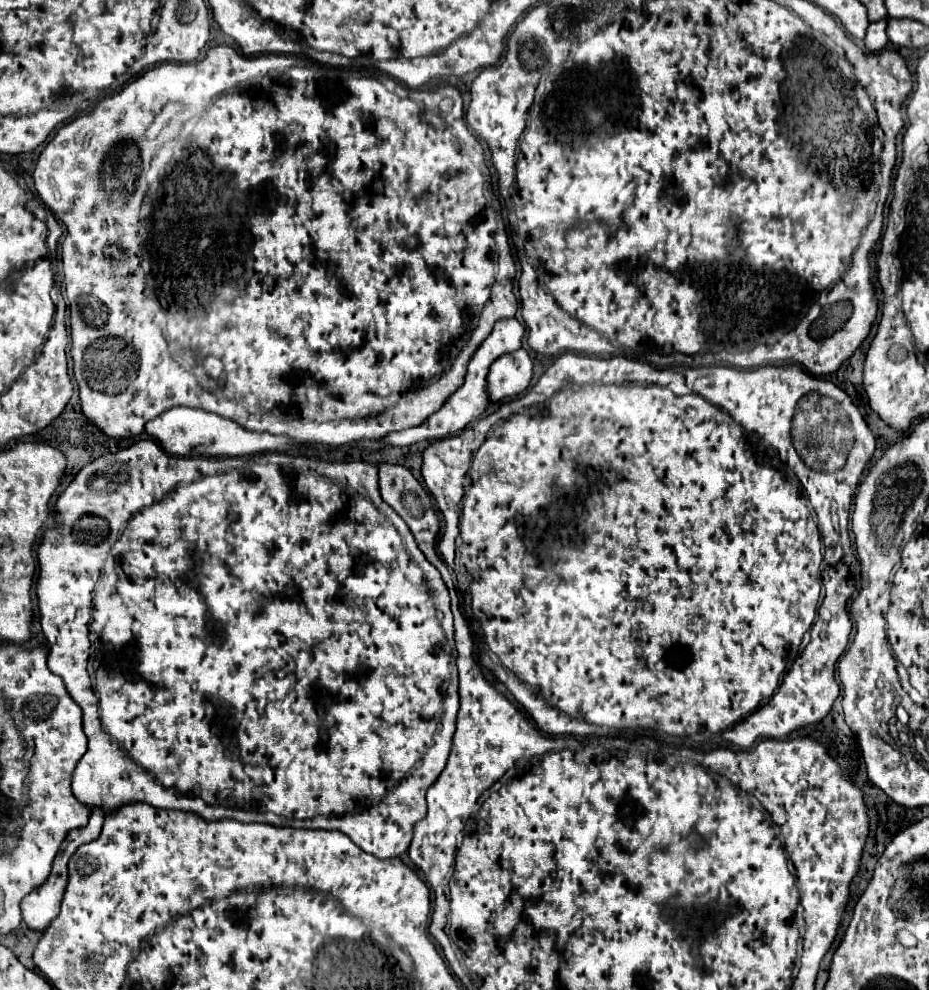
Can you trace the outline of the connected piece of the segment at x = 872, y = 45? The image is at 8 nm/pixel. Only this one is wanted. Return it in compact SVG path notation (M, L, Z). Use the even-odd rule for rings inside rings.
M888 19L870 23L868 33L866 33L866 39L864 39L864 43L866 43L866 49L868 49L868 51L880 51L880 49L884 49L884 45L888 43L886 25L888 25Z

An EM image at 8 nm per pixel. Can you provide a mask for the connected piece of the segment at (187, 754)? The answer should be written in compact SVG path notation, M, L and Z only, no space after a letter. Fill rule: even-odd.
M140 440L128 449L122 449L114 455L102 455L96 461L88 463L56 501L58 525L44 531L44 539L38 547L40 579L36 593L40 601L40 625L50 643L48 667L64 679L70 697L82 707L84 713L82 721L84 733L88 737L88 751L74 769L72 791L78 801L90 807L100 805L106 813L118 809L120 805L142 801L164 809L194 811L208 821L232 817L238 821L262 821L282 827L338 829L370 855L376 855L380 859L400 857L412 841L414 823L426 817L426 789L444 771L452 747L452 733L456 730L459 679L456 665L452 665L454 627L448 589L440 573L428 561L418 561L426 557L420 553L414 537L410 535L410 529L382 501L377 466L362 461L332 461L327 470L312 467L312 471L308 471L296 469L292 465L278 467L272 463L256 463L244 469L214 475L218 471L218 461L220 459L170 455L162 451L154 441ZM90 631L98 637L98 643L102 647L102 655L98 655L102 657L102 663L98 663L98 669L94 671L94 681L90 679L90 673L86 669L91 646L88 639ZM116 739L126 747L128 755L138 761L138 765L130 757L126 757L122 749L118 749ZM240 809L270 811L276 815L246 813Z

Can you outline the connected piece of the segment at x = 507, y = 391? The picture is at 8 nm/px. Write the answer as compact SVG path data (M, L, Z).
M526 349L502 355L494 361L488 375L488 391L492 401L502 401L524 393L532 379L532 361Z

